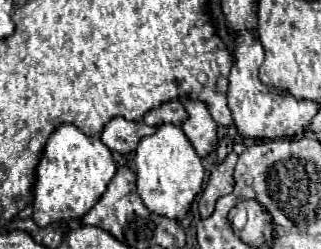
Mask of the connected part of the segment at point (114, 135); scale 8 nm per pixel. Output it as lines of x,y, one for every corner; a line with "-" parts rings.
123,117
111,119
103,131
101,131
101,141
117,153
131,153
135,151
139,139
143,139
145,135
151,135
155,131
155,127
147,127
135,121
125,121

